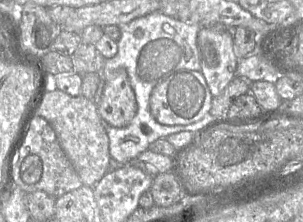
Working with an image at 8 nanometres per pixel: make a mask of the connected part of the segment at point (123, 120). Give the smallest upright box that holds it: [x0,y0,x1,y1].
[98,68,137,128]

